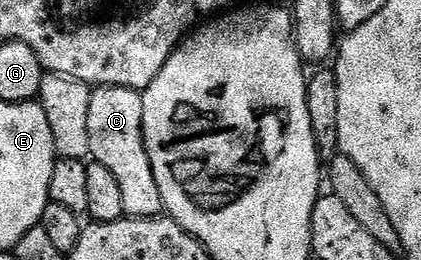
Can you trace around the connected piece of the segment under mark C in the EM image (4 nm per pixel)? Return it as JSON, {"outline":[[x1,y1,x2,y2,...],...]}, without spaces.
{"outline":[[120,86,92,89,89,100,89,155,117,179,126,217,157,218,164,213,161,192,157,189,157,179,153,177,153,164,149,164,149,152,143,139,143,95,140,91]]}

